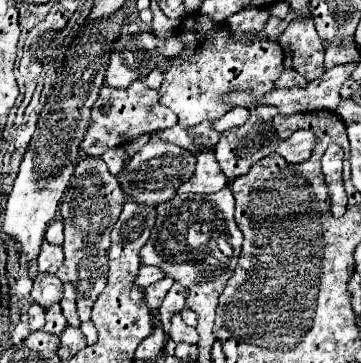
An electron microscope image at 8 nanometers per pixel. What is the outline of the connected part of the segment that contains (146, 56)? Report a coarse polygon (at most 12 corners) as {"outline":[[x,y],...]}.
{"outline":[[178,32],[122,34],[114,44],[106,82],[126,88],[146,78],[158,60],[178,56]]}

